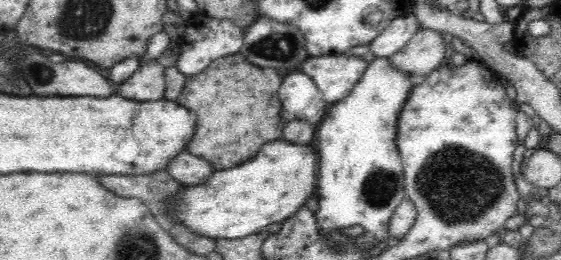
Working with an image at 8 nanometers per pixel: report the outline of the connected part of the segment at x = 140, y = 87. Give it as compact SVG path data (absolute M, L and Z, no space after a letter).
M144 60L135 73L120 85L118 92L127 100L158 101L166 92L164 72L165 68L156 60Z

